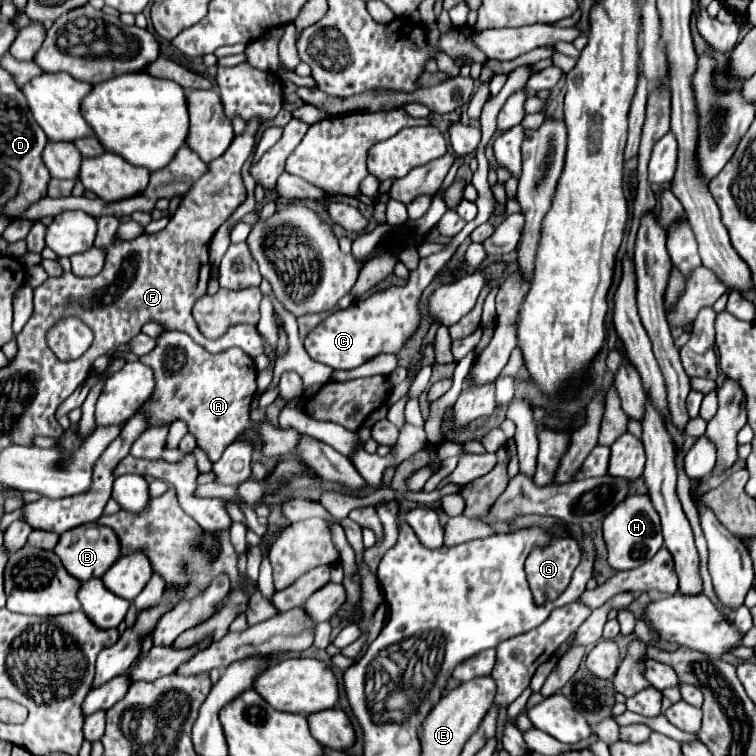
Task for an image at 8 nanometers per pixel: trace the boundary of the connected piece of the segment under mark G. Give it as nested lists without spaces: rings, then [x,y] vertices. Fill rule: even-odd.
[[[572,538],[554,540],[548,548],[536,548],[526,560],[526,576],[538,604],[556,600],[568,586],[580,562],[580,548]]]

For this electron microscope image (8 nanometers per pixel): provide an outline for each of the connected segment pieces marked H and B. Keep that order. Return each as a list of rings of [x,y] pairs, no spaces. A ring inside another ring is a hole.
[[[648,494],[628,496],[604,518],[604,542],[608,548],[608,564],[614,570],[632,570],[650,560],[662,548],[660,518],[650,504]]]
[[[90,522],[90,524],[76,526],[76,528],[60,534],[60,540],[58,540],[54,552],[60,556],[68,574],[74,576],[76,580],[84,582],[90,578],[100,578],[120,558],[120,544],[116,540],[116,534],[112,532],[112,528]]]

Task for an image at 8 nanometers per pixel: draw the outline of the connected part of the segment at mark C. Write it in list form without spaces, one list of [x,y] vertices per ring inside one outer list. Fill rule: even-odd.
[[[446,246],[442,252],[422,258],[420,266],[410,272],[410,280],[404,288],[392,286],[384,292],[372,294],[370,298],[362,298],[360,302],[352,302],[350,308],[328,316],[322,324],[318,324],[314,330],[308,332],[304,340],[308,356],[334,370],[352,370],[362,366],[380,352],[396,354],[418,328],[418,322],[422,318],[422,314],[418,312],[418,302],[424,288],[436,278],[436,274],[446,266],[446,262],[452,256],[454,248]]]

